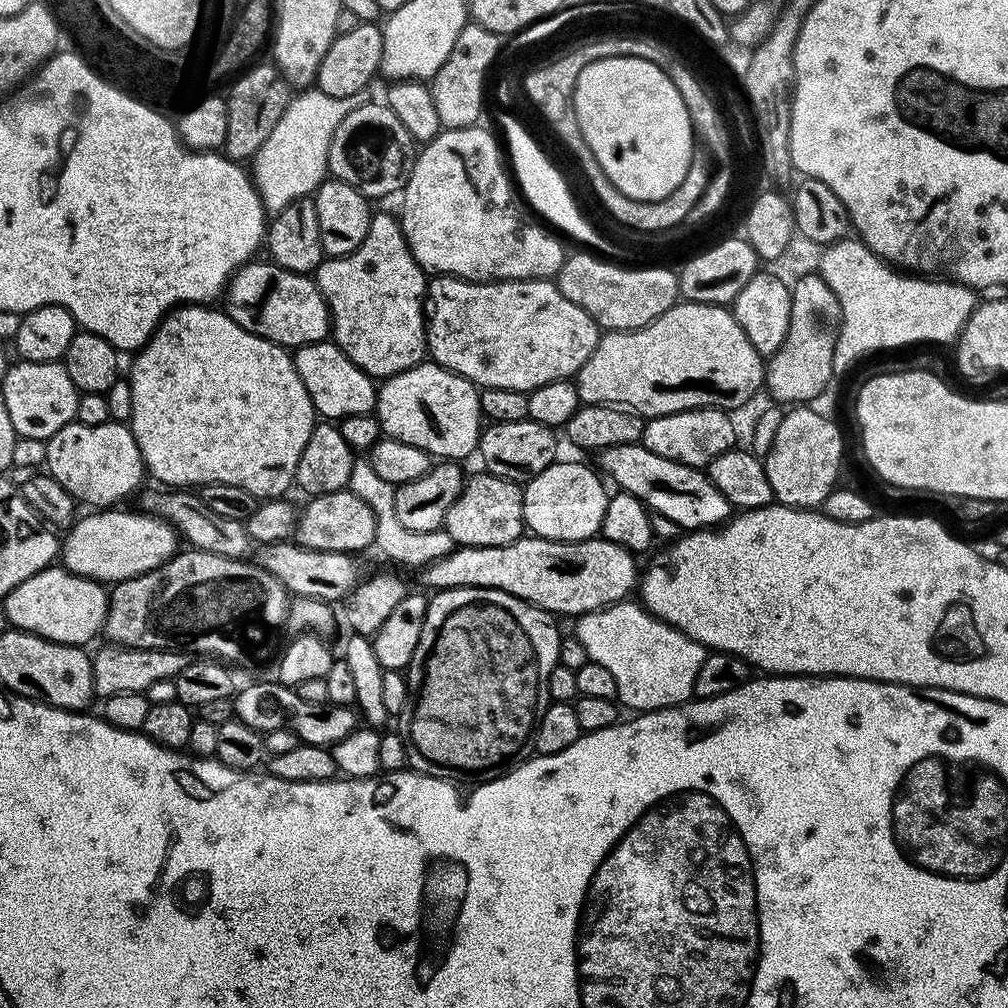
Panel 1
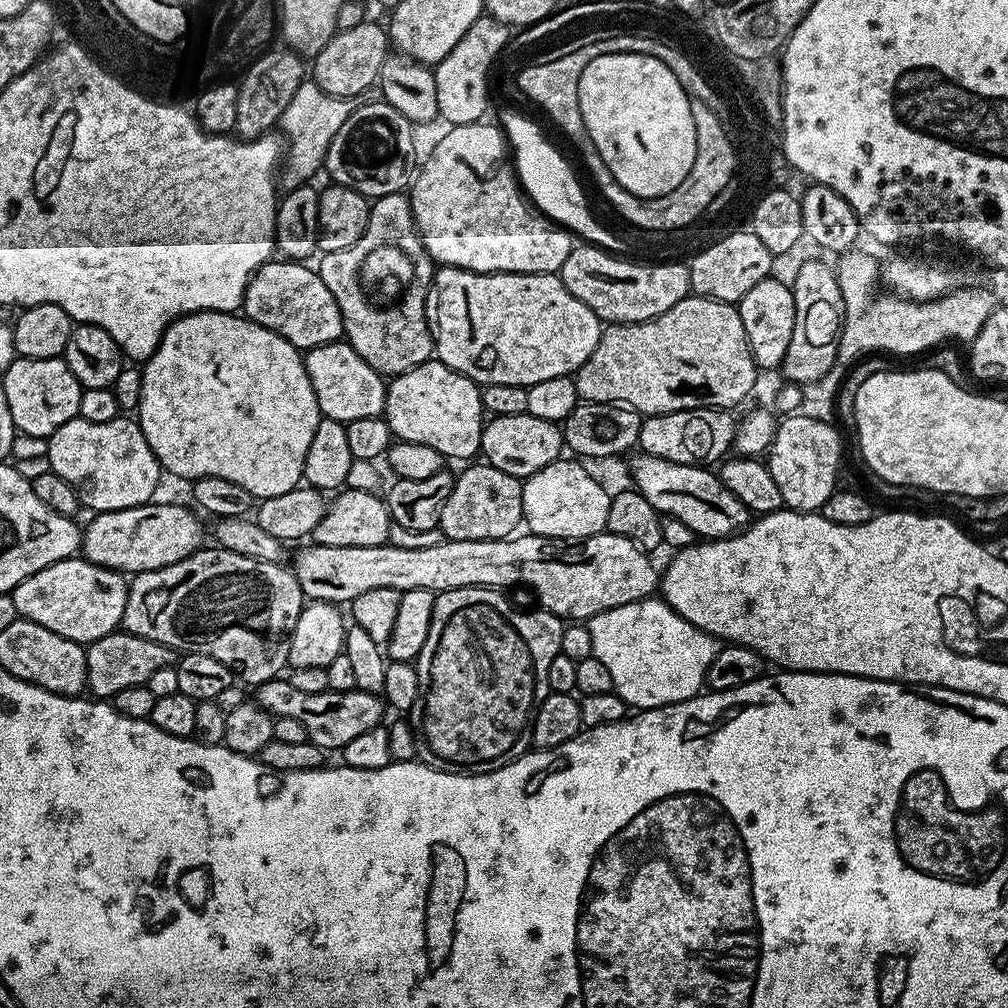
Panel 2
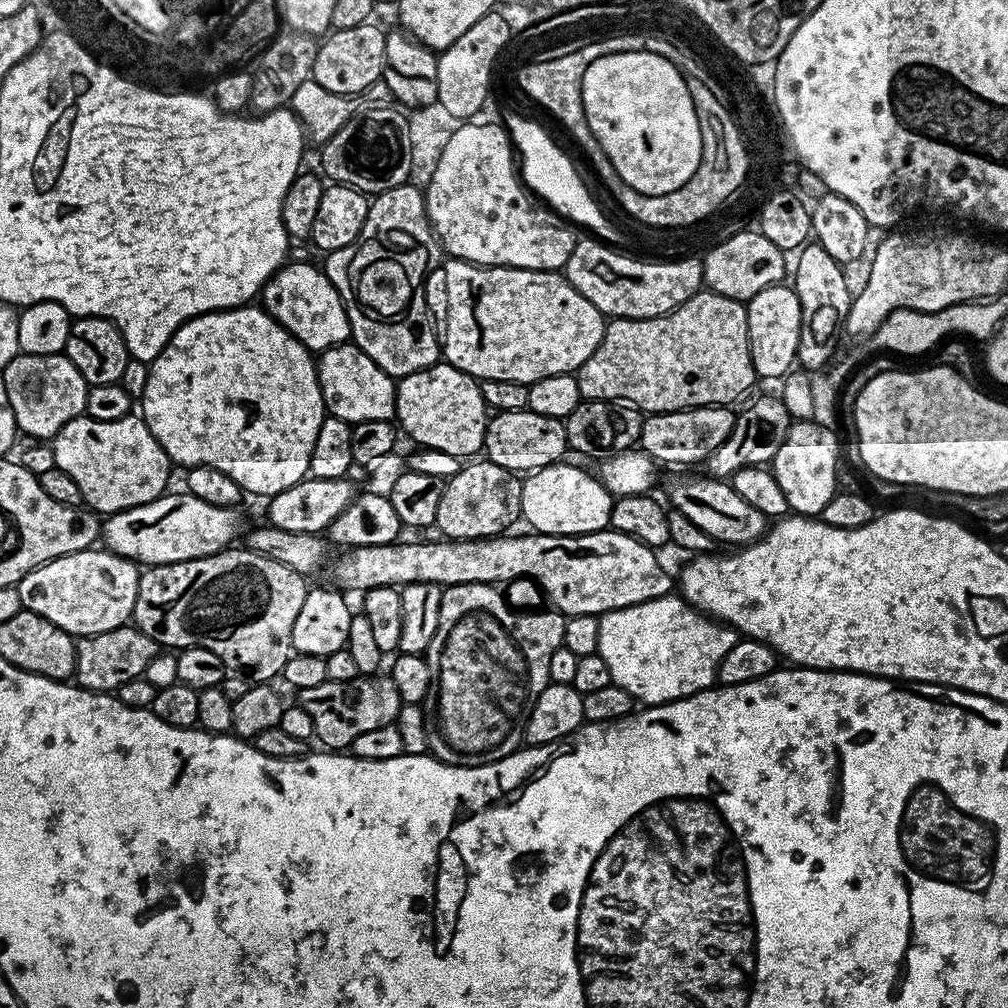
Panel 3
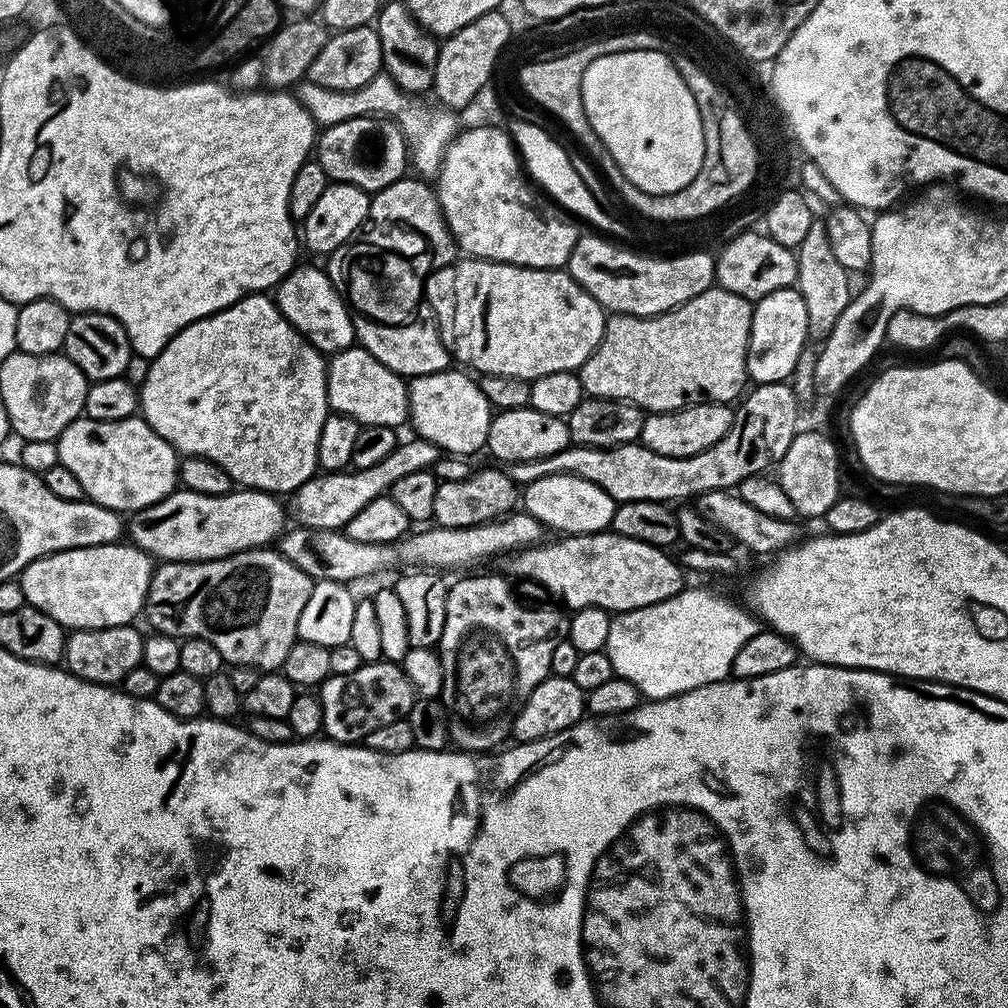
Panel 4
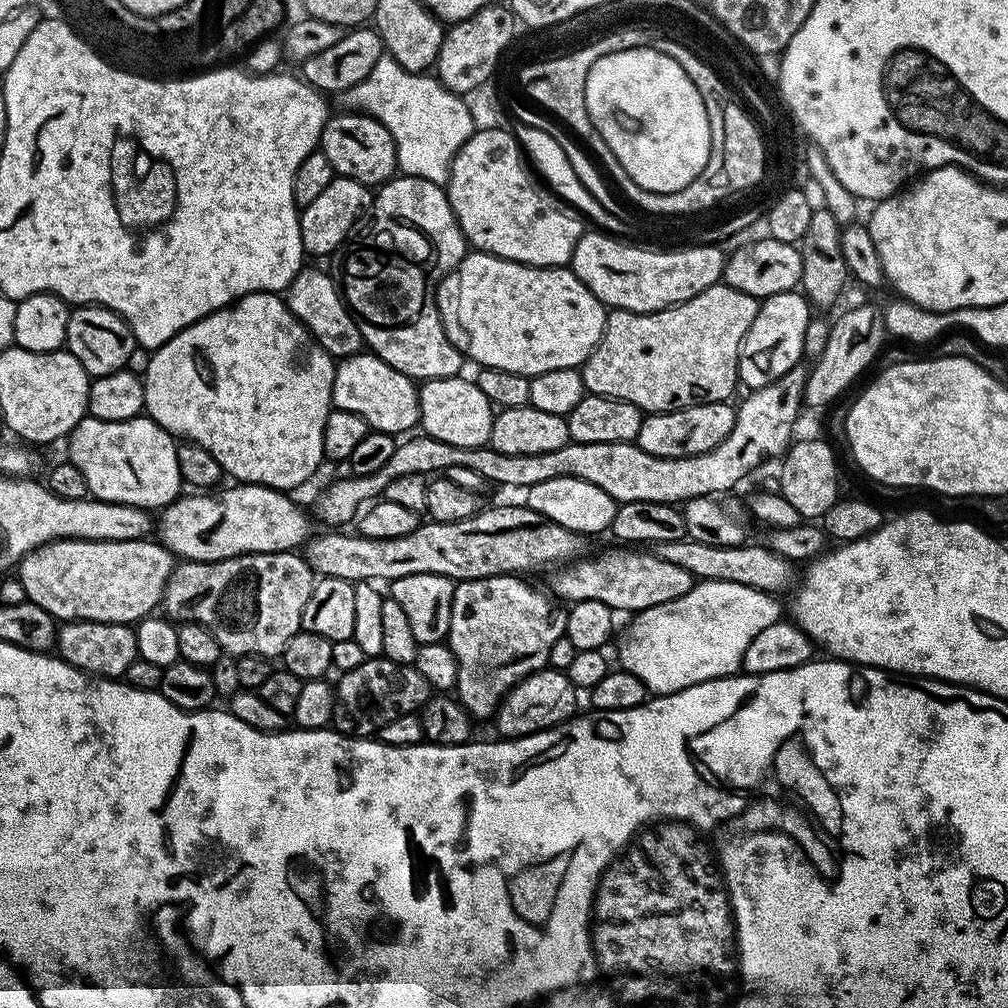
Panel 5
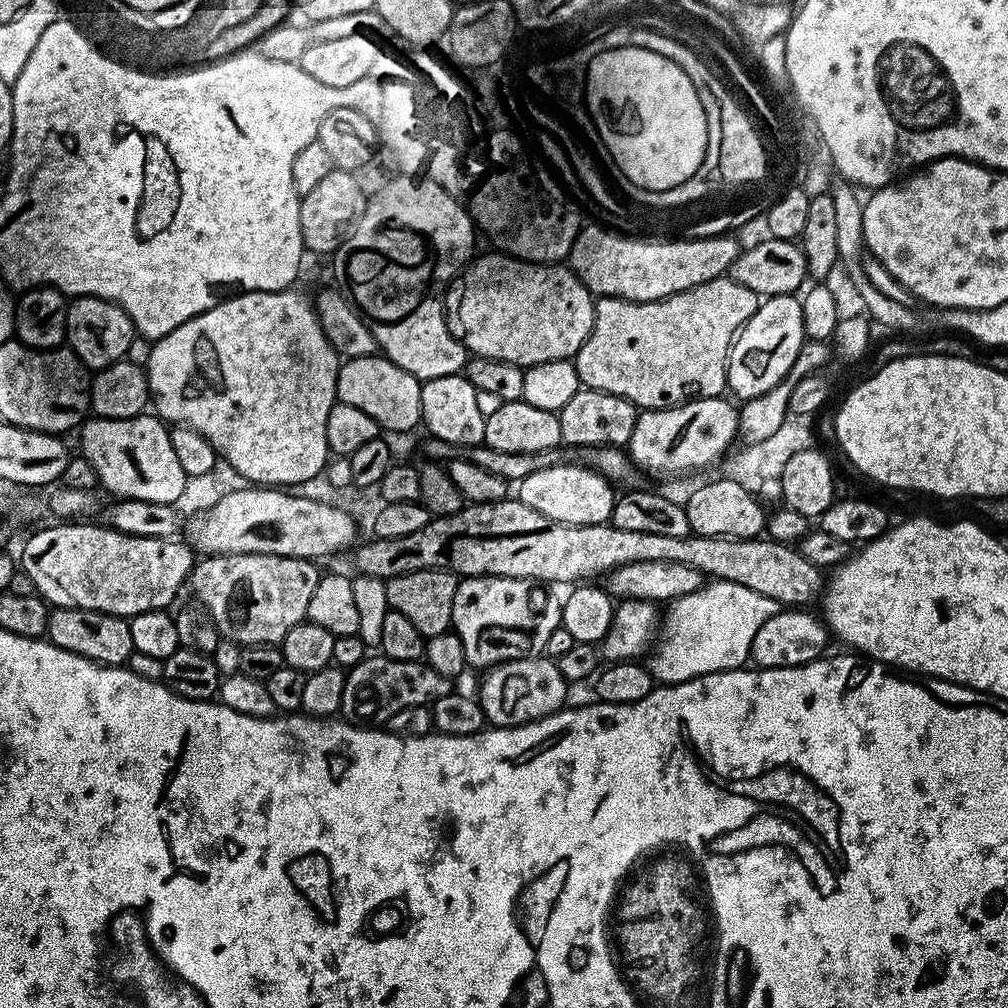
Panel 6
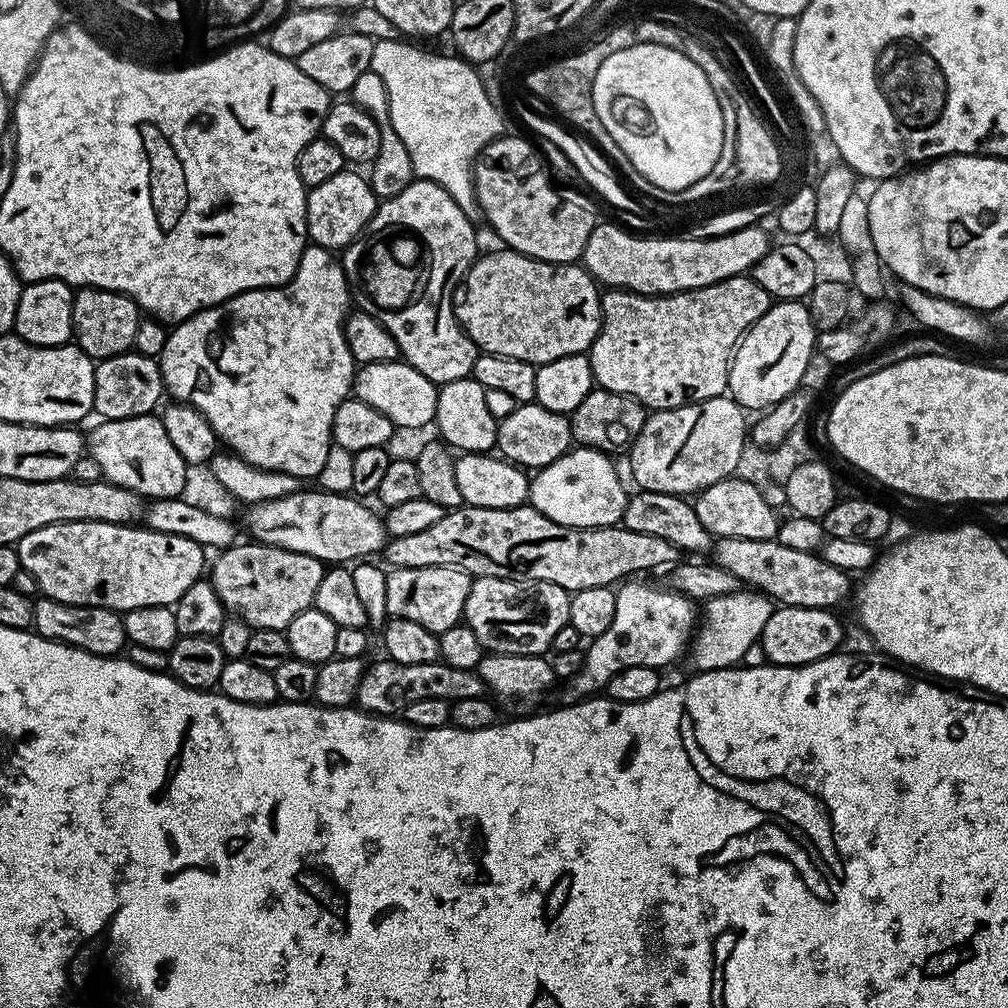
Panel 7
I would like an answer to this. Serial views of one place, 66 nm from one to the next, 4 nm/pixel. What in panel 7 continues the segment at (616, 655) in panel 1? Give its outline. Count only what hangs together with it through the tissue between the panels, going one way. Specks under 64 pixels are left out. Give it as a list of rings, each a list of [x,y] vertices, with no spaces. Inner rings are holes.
[[[737,590],[728,596],[719,596],[707,601],[702,608],[702,620],[703,623],[705,620],[708,625],[705,628],[703,625],[695,633],[690,644],[693,669],[709,672],[739,665],[743,661],[740,659],[751,648],[757,647],[762,630],[766,626],[766,622],[770,622],[770,614],[773,610],[773,601],[754,590]]]

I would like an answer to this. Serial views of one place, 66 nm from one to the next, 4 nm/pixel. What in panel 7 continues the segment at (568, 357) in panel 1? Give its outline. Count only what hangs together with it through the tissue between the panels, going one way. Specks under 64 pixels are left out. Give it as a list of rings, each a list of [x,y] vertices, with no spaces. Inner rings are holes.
[[[500,250],[504,252],[492,252],[489,256],[481,255],[476,263],[468,269],[468,275],[462,281],[462,293],[464,297],[459,297],[456,304],[456,318],[464,327],[464,333],[471,338],[480,352],[489,352],[490,354],[502,354],[506,358],[522,358],[522,362],[530,362],[537,366],[546,362],[554,362],[554,358],[562,358],[563,356],[578,356],[587,353],[591,349],[596,336],[600,332],[600,297],[601,289],[598,287],[597,281],[579,263],[575,264],[551,264],[550,262],[542,262],[535,260],[529,256],[524,256],[521,252],[511,250]]]

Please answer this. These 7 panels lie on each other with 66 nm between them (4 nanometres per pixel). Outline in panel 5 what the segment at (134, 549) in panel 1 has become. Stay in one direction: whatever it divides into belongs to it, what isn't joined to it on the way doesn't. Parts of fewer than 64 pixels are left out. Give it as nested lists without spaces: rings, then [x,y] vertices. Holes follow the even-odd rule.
[[[237,483],[236,488],[228,488],[225,492],[217,491],[215,494],[192,494],[196,496],[181,495],[173,504],[168,504],[159,513],[158,516],[158,540],[163,544],[173,557],[179,558],[181,561],[187,562],[190,560],[225,560],[226,558],[234,558],[235,556],[245,556],[246,554],[254,554],[255,552],[290,552],[299,549],[304,541],[310,535],[308,529],[308,520],[304,517],[304,512],[291,500],[291,495],[285,494],[283,491],[275,488],[268,488],[265,484],[241,484]]]

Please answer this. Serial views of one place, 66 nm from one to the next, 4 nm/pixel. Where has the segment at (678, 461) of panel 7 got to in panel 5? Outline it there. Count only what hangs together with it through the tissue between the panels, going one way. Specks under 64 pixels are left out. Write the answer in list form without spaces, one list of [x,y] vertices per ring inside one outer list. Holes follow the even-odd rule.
[[[728,402],[695,404],[689,408],[680,408],[677,412],[648,414],[638,430],[635,443],[648,454],[665,456],[668,459],[700,455],[718,446],[731,434],[735,418],[736,408]]]

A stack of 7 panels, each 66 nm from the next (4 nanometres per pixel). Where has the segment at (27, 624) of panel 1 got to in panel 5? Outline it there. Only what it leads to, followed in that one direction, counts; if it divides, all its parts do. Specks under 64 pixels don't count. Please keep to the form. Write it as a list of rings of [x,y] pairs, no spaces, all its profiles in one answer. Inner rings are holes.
[[[155,539],[130,542],[105,540],[52,540],[20,559],[18,575],[31,603],[42,606],[57,622],[89,620],[90,622],[118,622],[135,625],[144,617],[151,617],[161,607],[164,587],[174,567],[174,557]]]

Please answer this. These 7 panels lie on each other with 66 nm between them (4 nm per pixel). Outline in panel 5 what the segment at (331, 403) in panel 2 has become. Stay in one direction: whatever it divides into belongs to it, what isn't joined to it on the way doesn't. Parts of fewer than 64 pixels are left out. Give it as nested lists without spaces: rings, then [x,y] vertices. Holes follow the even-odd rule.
[[[361,350],[354,356],[343,357],[337,363],[332,387],[332,407],[350,410],[350,414],[358,414],[358,418],[367,422],[371,431],[386,432],[396,438],[411,433],[419,425],[420,390],[412,377],[394,370],[394,366],[382,362],[382,358],[371,352]]]

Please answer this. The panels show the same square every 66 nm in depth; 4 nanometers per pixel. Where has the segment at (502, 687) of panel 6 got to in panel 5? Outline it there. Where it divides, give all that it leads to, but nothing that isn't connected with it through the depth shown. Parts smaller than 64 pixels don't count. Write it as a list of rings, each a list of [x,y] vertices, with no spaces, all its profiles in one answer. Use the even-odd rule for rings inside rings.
[[[551,667],[540,668],[525,680],[517,682],[508,691],[508,695],[501,700],[494,717],[496,728],[500,731],[497,733],[504,738],[515,738],[565,724],[567,720],[577,715],[576,696],[578,696],[578,690],[570,682],[567,671]]]

